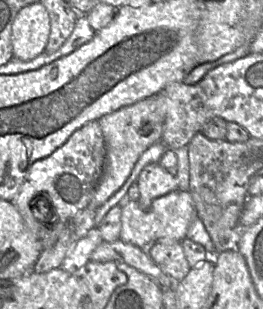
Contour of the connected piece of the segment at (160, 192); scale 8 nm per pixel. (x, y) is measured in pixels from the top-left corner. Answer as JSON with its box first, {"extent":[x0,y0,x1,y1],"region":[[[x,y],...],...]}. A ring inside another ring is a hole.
{"extent":[137,163,177,211],"region":[[[151,163],[143,168],[137,182],[139,200],[143,211],[150,209],[152,202],[177,189],[175,176],[162,168],[159,163]]]}

